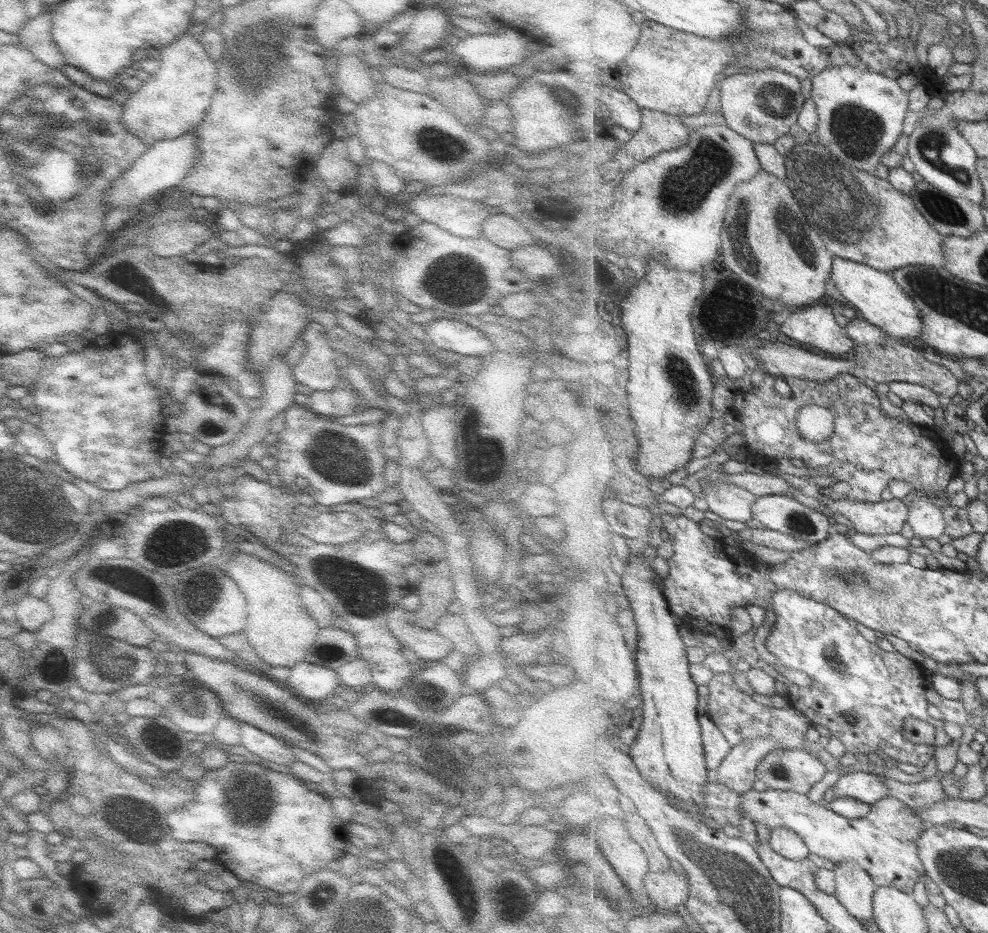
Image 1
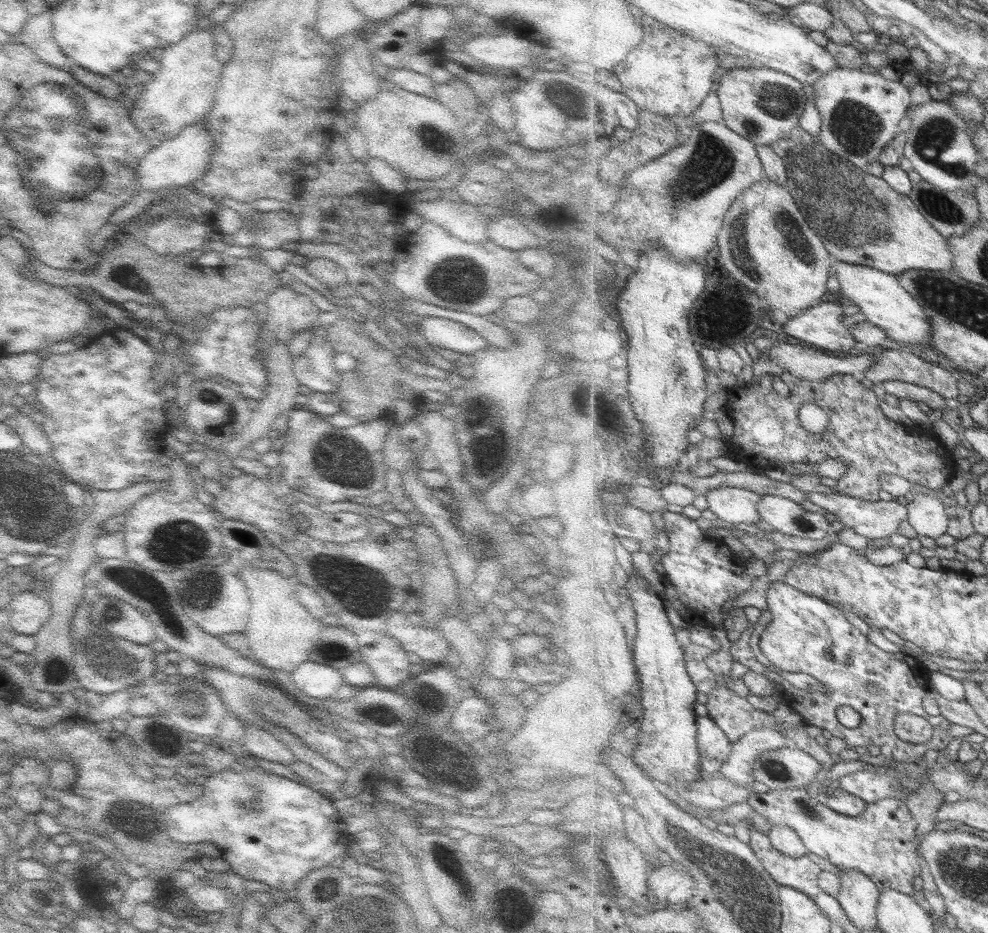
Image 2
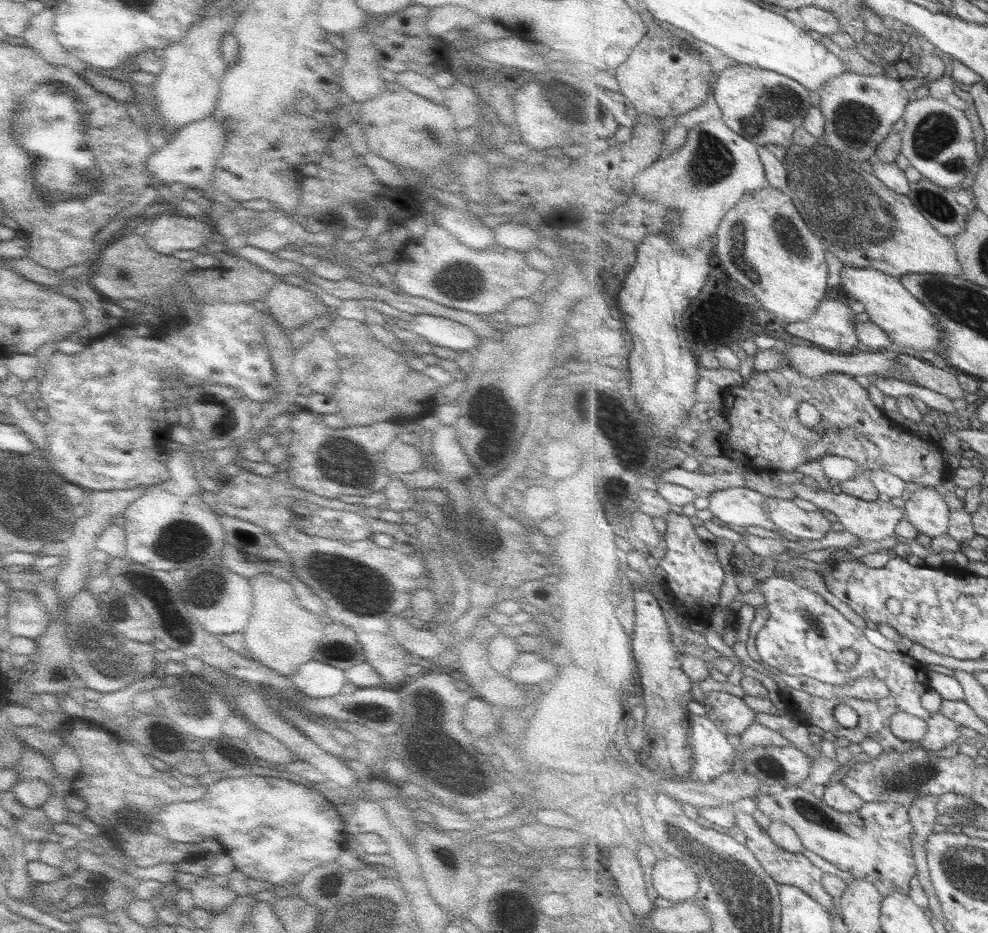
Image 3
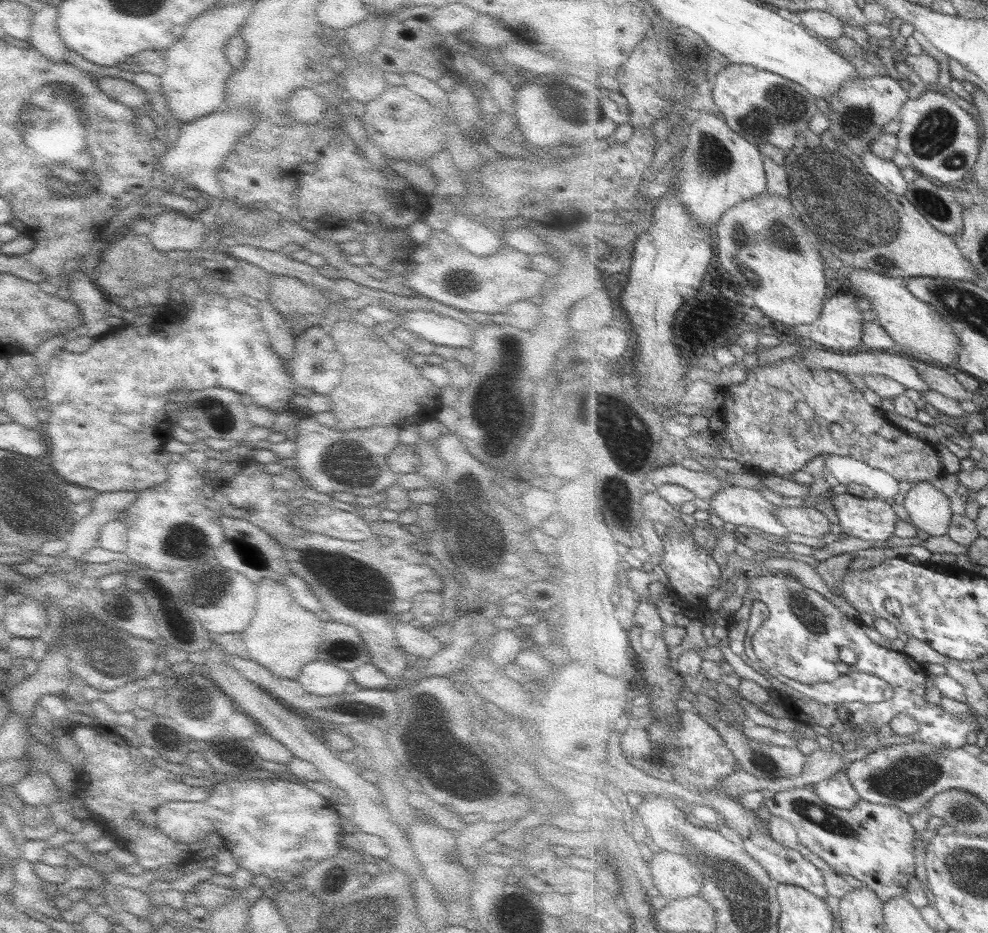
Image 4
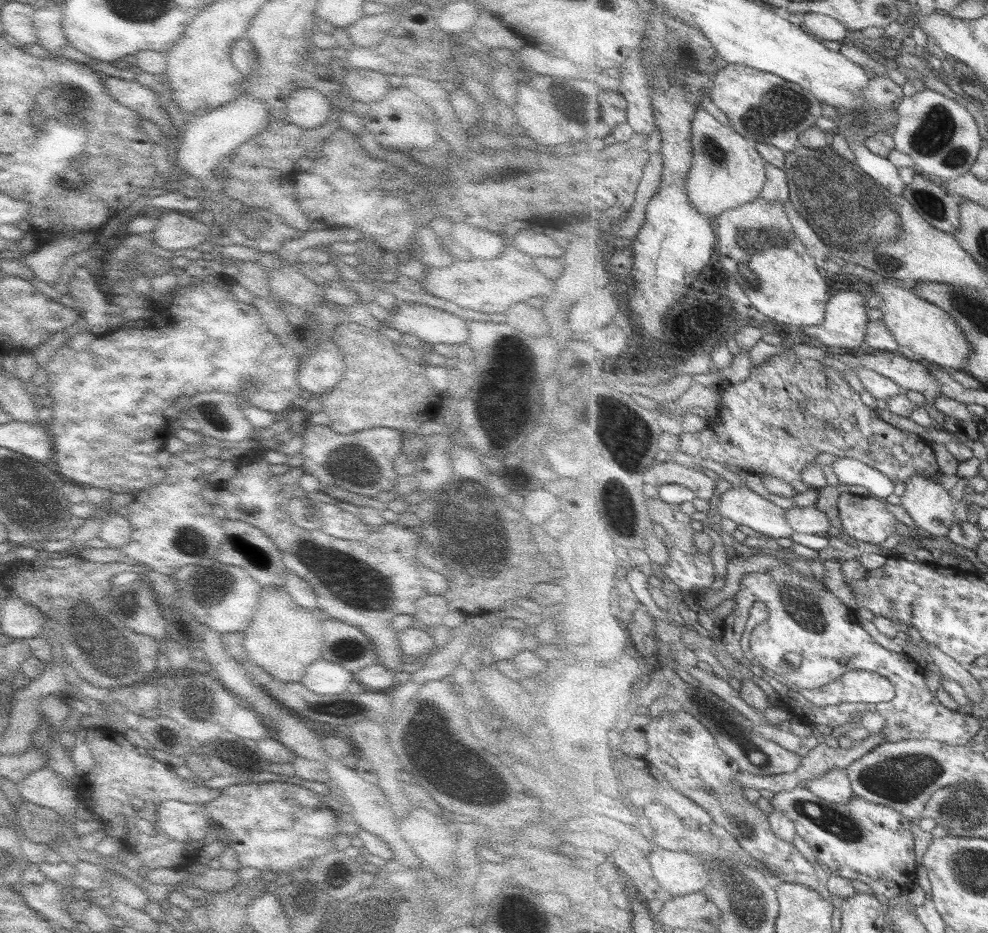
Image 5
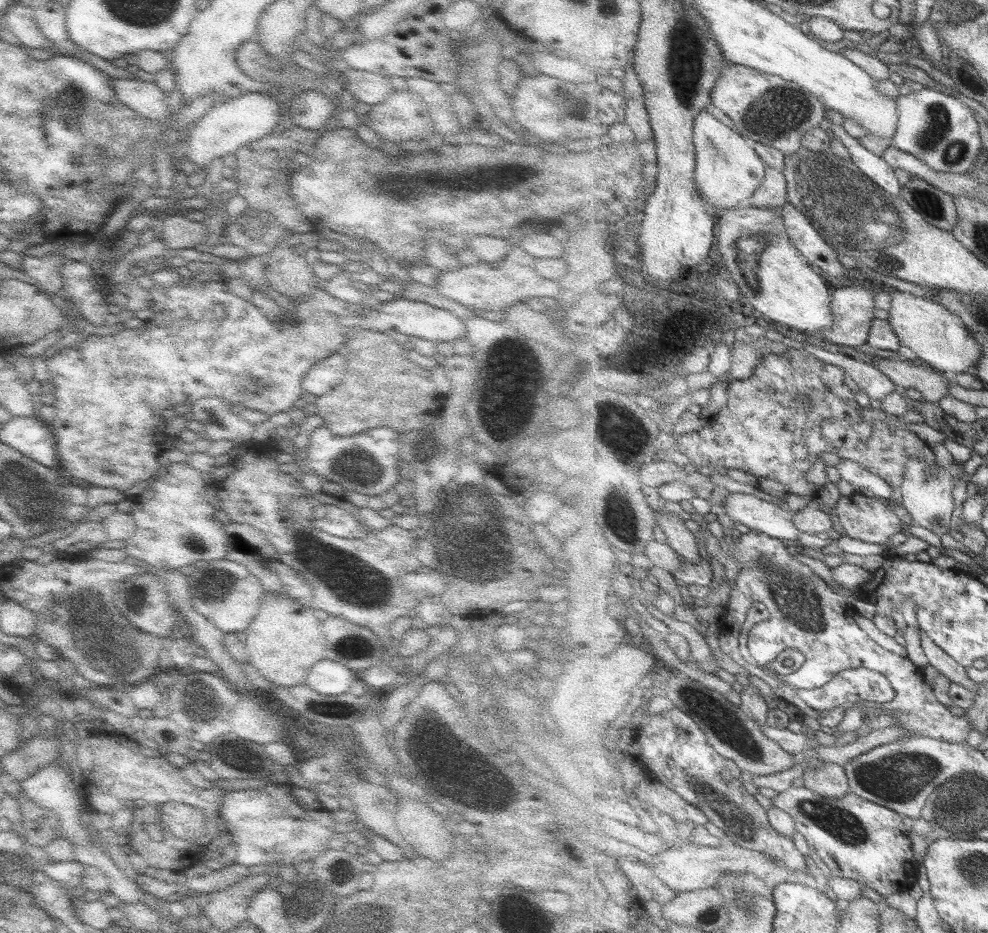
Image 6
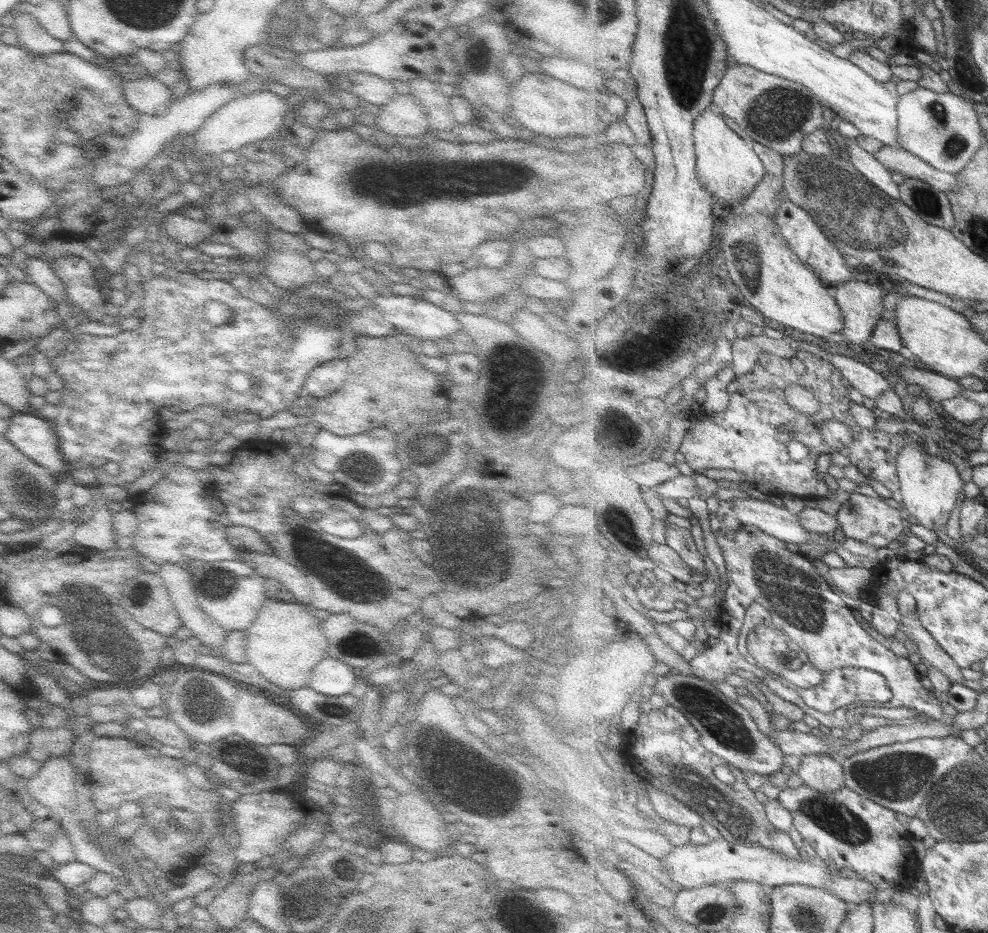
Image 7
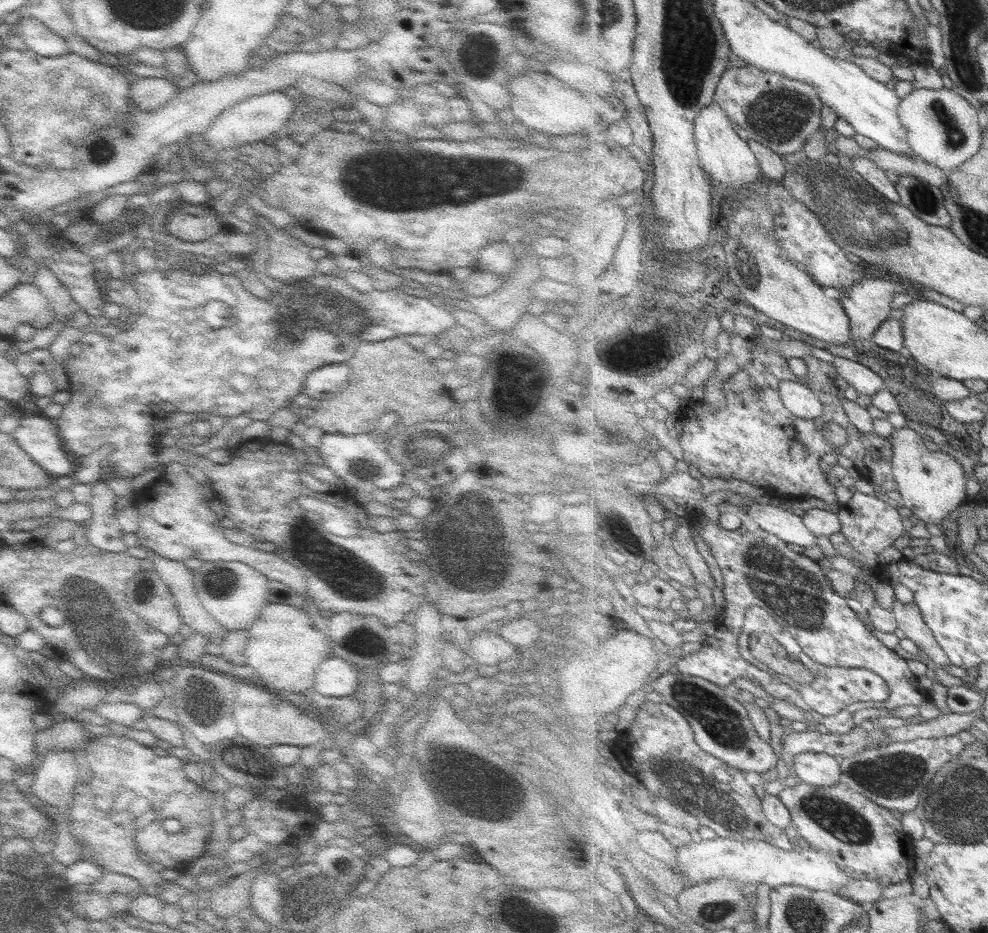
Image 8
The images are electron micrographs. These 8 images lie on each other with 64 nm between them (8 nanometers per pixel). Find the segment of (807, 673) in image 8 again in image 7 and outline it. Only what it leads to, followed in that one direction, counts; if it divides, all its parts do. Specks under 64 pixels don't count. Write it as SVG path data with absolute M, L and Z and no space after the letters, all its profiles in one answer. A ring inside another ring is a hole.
M743 525L739 530L736 530L735 539L729 540L723 535L723 529L720 531L712 531L715 540L725 560L727 568L726 576L728 581L728 588L725 591L725 599L720 604L721 614L720 617L723 626L727 630L723 630L721 635L710 643L709 648L706 647L704 652L696 654L695 658L689 661L689 667L693 674L699 679L709 682L725 682L725 676L735 672L737 668L741 670L753 671L753 666L741 656L738 650L738 639L741 633L742 620L745 618L745 612L753 602L763 604L773 618L773 624L769 626L757 626L748 636L748 650L756 665L760 668L757 672L753 672L757 679L762 682L767 682L765 671L771 671L777 674L777 677L787 683L788 686L799 689L807 689L819 686L823 683L824 676L829 671L835 668L865 668L865 670L873 670L883 674L888 680L888 686L891 688L893 697L890 702L883 704L887 708L913 708L918 712L916 720L920 716L928 716L930 720L938 720L944 724L954 724L954 716L945 714L945 710L941 708L941 702L937 700L937 696L932 690L927 690L921 682L922 675L917 672L917 668L911 664L908 658L901 658L895 656L889 648L885 648L883 644L879 644L861 624L859 624L859 616L854 608L849 607L847 598L835 590L820 573L820 570L802 552L795 554L787 550L787 542L780 538L775 538L773 535L765 534L765 531L759 528ZM789 643L797 644L803 653L811 662L805 662L804 667L799 671L793 672L788 666L789 660Z

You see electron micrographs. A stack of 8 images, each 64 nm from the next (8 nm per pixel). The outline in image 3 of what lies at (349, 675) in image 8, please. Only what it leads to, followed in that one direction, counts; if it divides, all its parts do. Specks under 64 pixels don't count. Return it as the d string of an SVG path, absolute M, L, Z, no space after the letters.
M309 660L291 677L293 685L310 698L326 698L343 691L346 672L323 662Z

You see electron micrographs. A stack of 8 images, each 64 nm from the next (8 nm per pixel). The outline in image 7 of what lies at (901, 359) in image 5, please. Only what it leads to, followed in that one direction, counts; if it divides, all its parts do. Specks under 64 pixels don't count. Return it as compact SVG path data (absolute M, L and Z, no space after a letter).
M903 367L901 370L890 370L891 374L898 376L906 384L917 384L923 390L922 393L933 402L943 402L955 397L962 396L964 389L956 379L943 376L942 374L926 370L922 367Z

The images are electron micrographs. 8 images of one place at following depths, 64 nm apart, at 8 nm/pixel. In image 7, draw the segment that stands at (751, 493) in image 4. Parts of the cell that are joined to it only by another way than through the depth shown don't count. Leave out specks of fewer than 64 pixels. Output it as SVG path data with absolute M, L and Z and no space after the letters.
M745 495L737 499L733 497L732 500L730 512L736 516L741 525L757 527L765 531L765 534L797 544L803 549L810 544L808 530L801 526L798 515L791 514L786 507Z

